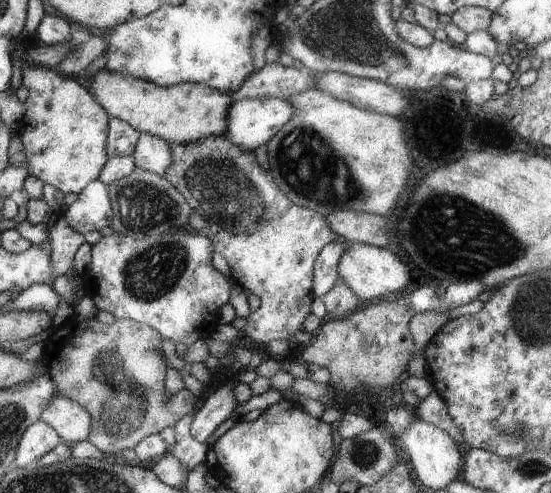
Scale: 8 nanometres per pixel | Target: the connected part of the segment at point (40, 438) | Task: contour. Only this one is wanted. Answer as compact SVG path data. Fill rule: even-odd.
M40 420L35 421L30 428L26 429L19 441L17 455L20 457L16 457L16 465L34 467L34 463L40 457L46 456L62 442L59 433L56 433L51 425Z

